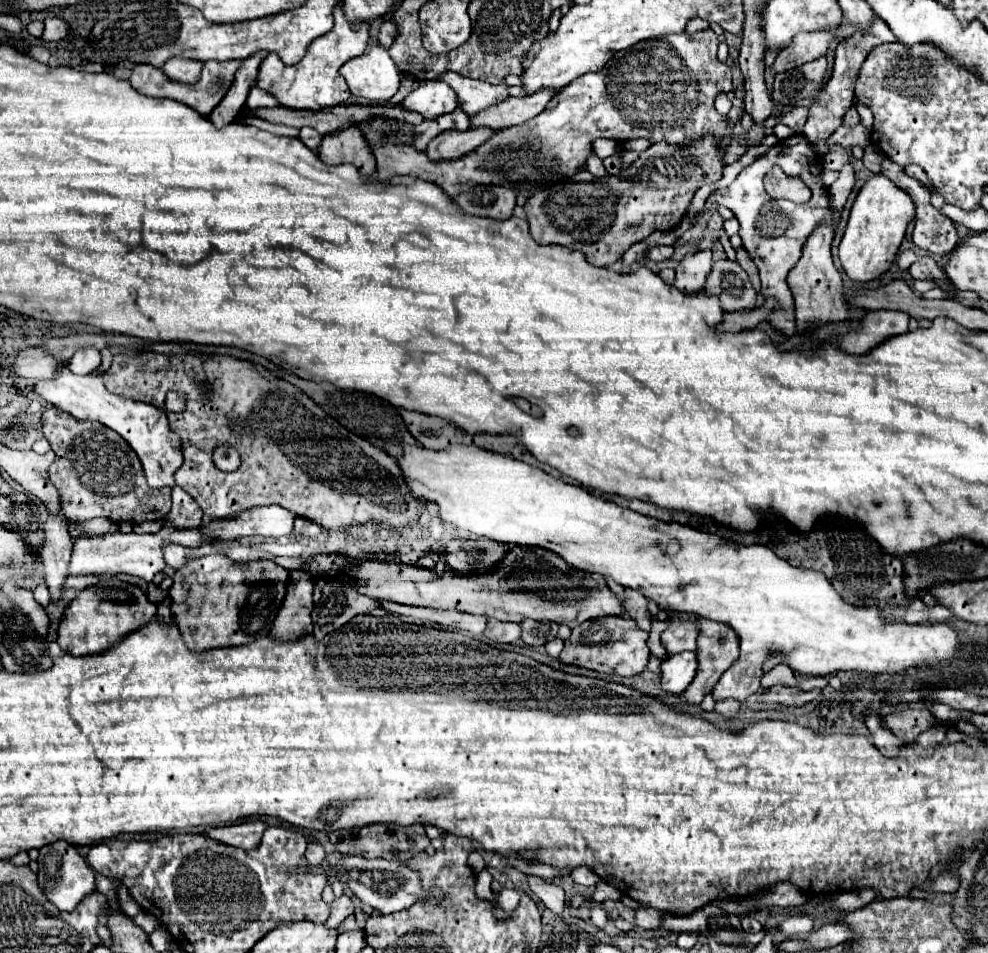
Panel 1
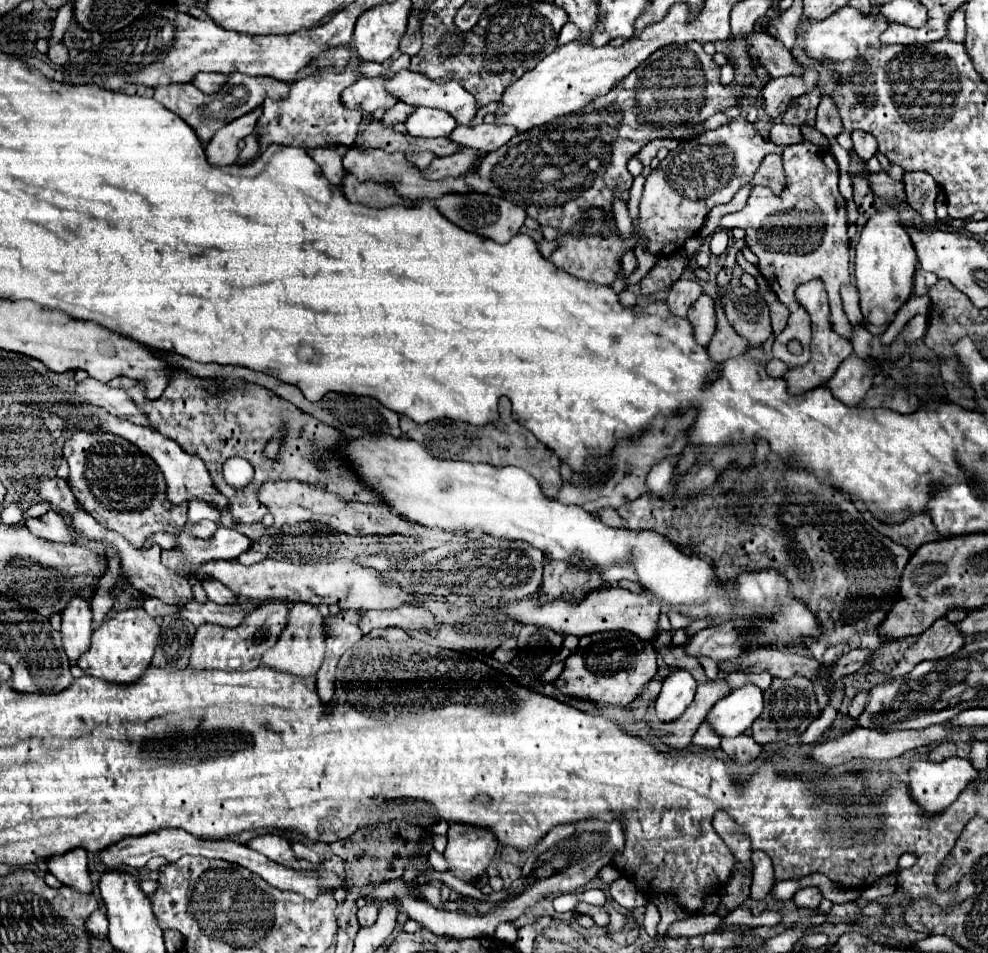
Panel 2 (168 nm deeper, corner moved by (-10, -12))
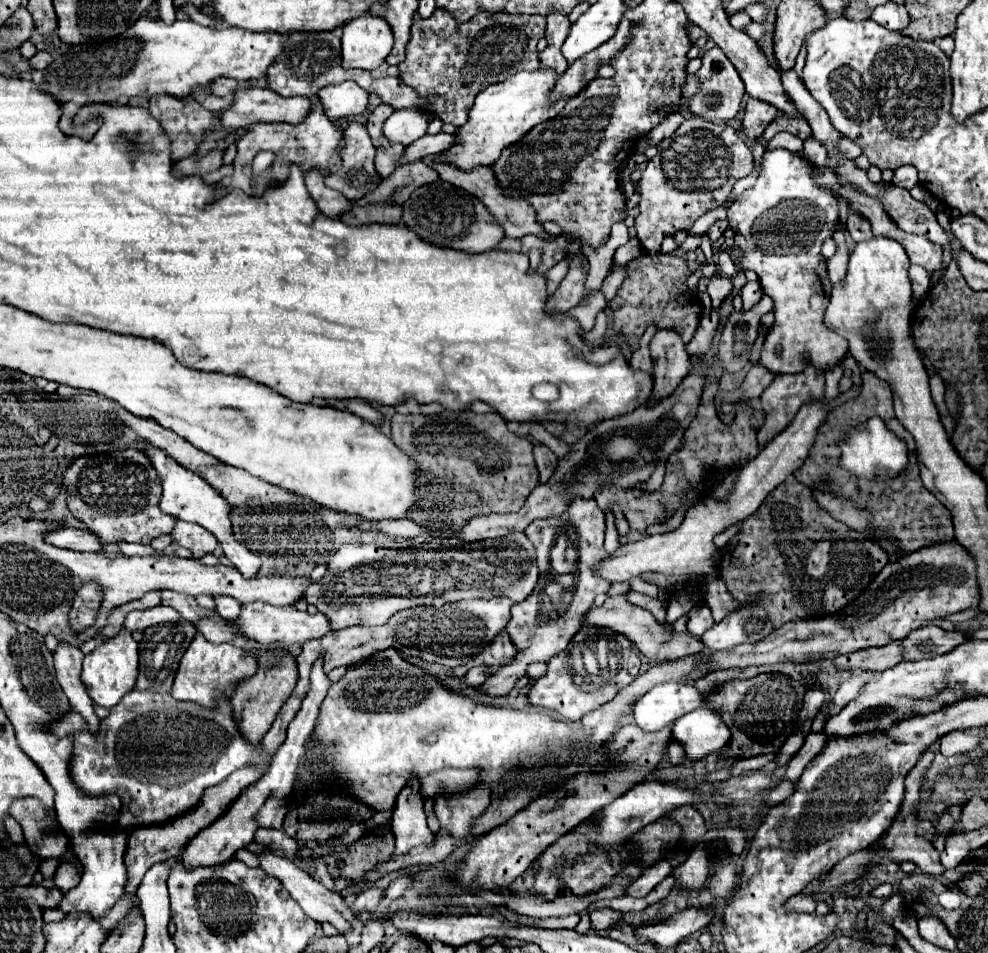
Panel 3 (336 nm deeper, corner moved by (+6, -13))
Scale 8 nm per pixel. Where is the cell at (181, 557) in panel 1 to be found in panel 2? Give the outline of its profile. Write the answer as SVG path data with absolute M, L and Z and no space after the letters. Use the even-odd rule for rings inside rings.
M208 579L208 581L202 581L202 587L206 589L208 593L208 599L210 601L216 601L220 605L232 605L232 603L240 603L240 599L228 589L224 587L222 583L214 581L214 579Z

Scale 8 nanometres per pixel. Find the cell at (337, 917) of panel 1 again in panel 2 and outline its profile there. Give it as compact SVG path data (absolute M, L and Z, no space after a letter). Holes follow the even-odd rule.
M366 903L364 907L360 907L358 909L358 923L360 923L360 927L370 927L372 923L376 923L378 913L380 913L380 909L378 909L376 903Z

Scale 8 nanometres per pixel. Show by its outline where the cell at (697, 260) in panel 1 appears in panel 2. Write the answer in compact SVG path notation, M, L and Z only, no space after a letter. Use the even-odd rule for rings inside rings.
M706 293L698 297L698 301L690 307L686 319L694 327L694 337L702 347L708 347L714 331L716 331L716 313L714 313L714 301Z

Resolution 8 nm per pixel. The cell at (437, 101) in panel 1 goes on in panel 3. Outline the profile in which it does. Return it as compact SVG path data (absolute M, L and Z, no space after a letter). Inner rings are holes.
M400 110L392 112L392 116L384 122L384 136L390 142L398 142L402 146L412 144L428 130L428 116L416 110Z

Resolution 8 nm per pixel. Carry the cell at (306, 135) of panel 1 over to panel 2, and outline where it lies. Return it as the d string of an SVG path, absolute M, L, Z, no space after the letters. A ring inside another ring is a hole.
M320 149L320 151L310 151L310 157L320 165L322 173L326 175L326 179L336 185L342 187L342 177L346 175L346 169L342 167L342 157L336 149Z

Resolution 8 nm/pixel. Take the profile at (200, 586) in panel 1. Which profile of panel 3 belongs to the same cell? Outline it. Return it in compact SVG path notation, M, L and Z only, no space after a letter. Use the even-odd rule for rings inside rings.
M196 634L192 644L188 646L188 650L184 652L184 656L180 660L180 666L178 666L174 684L172 684L172 696L176 700L190 700L204 708L212 708L214 698L216 698L214 692L220 690L220 692L228 694L228 698L230 698L230 694L236 688L236 680L252 676L256 672L256 664L258 664L256 658L246 654L244 650L238 650L232 644L216 646L216 644L208 642L204 636Z

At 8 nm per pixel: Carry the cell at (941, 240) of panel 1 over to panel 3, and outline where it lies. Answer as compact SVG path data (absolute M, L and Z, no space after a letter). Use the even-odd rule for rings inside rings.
M900 166L898 170L894 170L894 178L892 182L900 188L914 188L918 186L918 174L914 166Z

